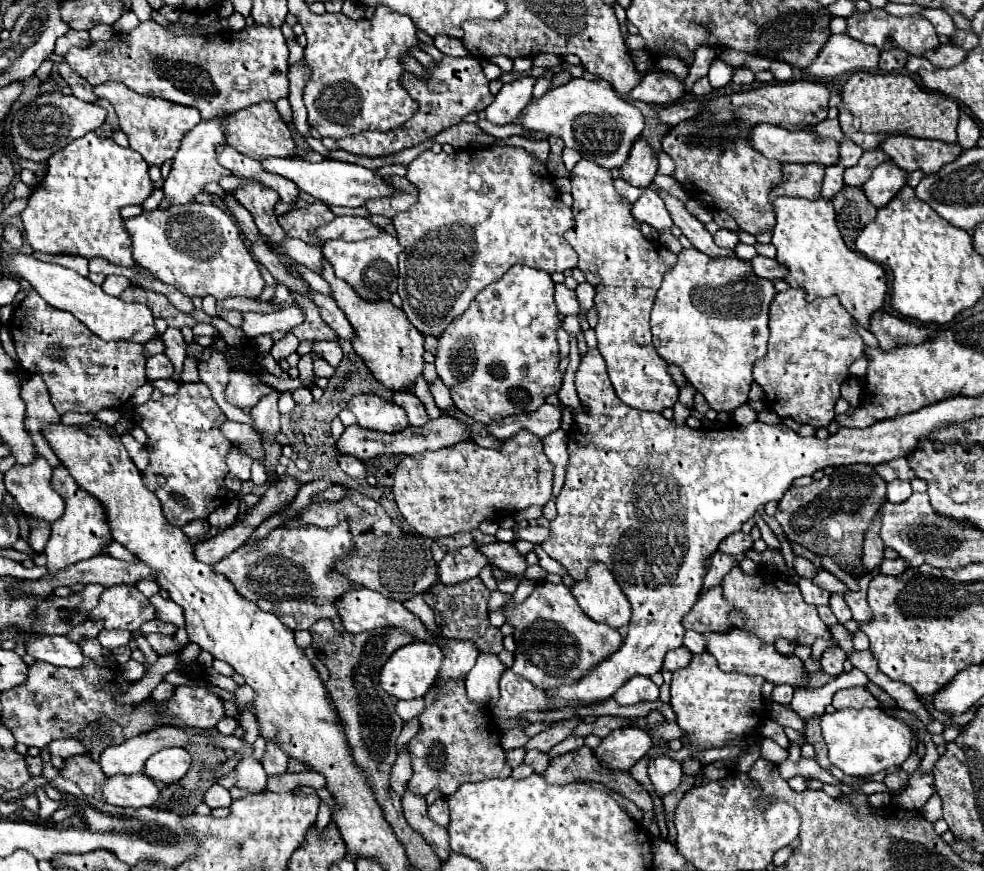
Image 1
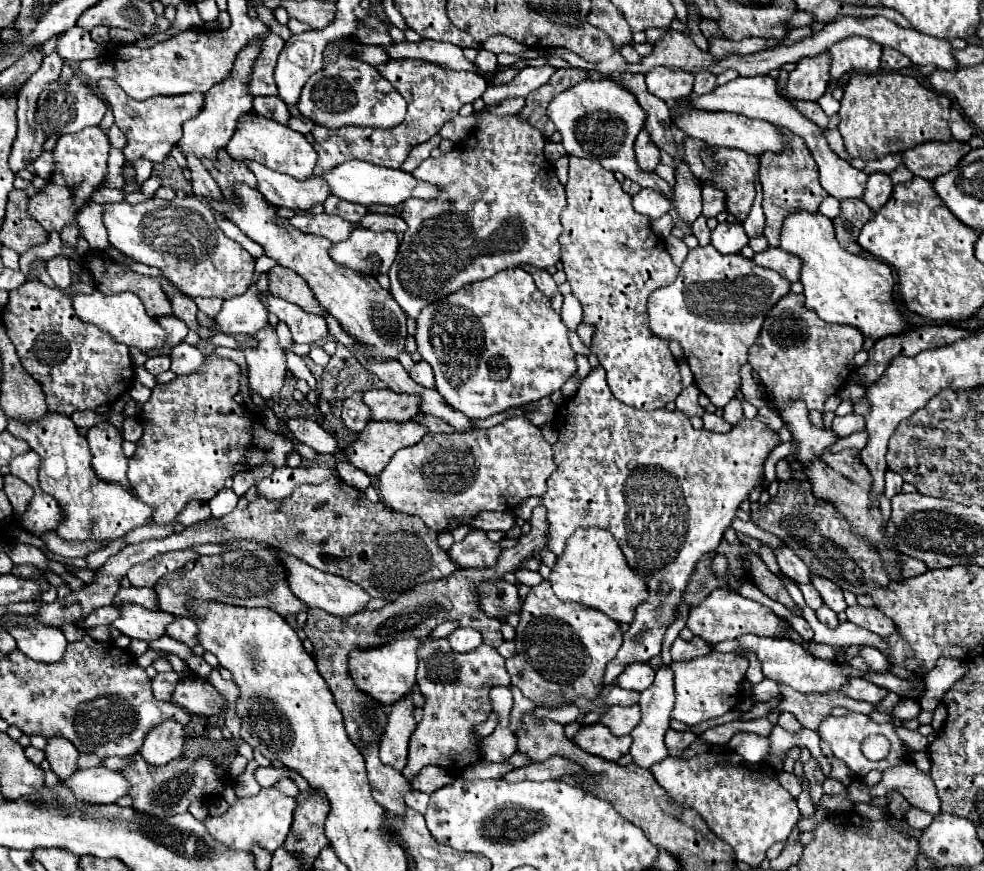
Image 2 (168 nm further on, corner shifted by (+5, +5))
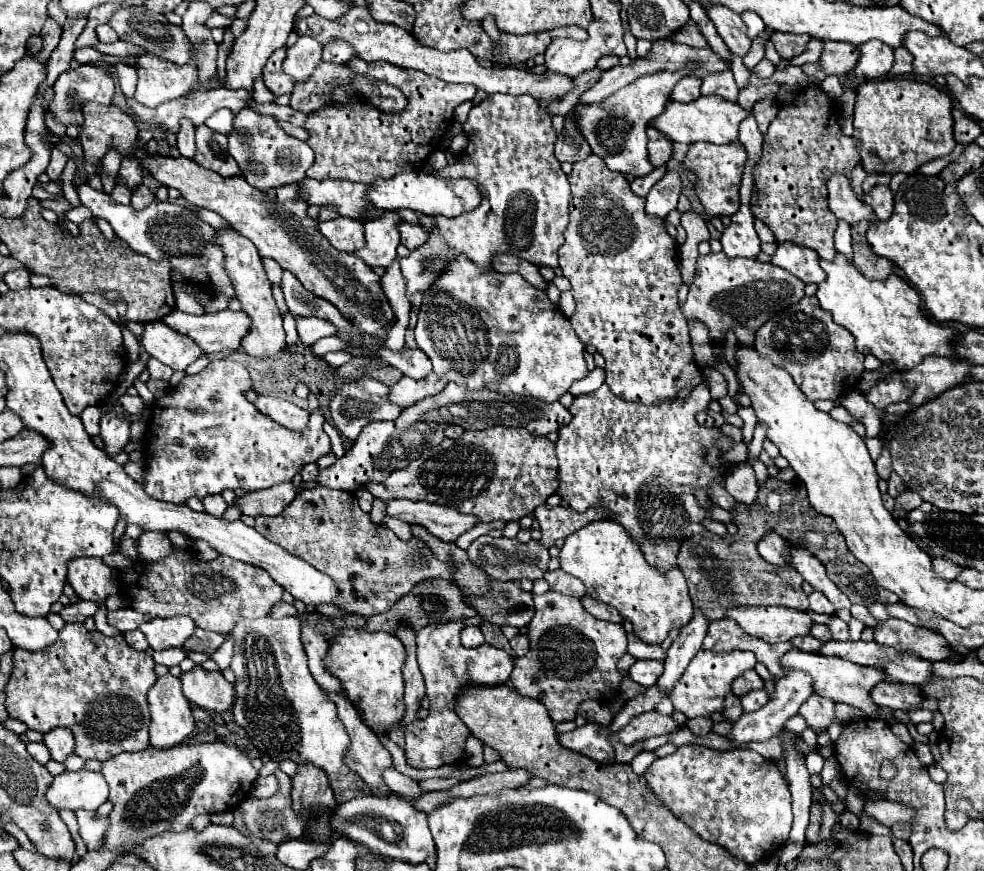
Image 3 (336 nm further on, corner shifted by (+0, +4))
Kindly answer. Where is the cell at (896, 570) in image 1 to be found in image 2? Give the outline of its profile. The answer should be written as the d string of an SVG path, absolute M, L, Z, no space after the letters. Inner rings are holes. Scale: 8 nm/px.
M900 554L900 558L898 558L898 568L902 572L902 578L912 578L912 576L924 574L928 570L924 562L918 562L916 558L908 558L904 554Z

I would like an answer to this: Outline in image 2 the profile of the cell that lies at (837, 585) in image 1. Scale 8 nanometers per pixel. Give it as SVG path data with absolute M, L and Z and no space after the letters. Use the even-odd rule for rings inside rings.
M782 548L776 552L778 558L778 566L784 574L788 574L792 580L796 580L798 584L810 584L810 568L790 550L790 548Z

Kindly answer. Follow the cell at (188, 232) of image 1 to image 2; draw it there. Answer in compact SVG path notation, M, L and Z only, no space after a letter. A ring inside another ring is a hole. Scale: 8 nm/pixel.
M196 196L160 200L150 198L142 204L104 204L104 226L112 246L134 262L158 268L164 276L190 298L234 298L248 290L254 276L254 258L216 224L214 210Z

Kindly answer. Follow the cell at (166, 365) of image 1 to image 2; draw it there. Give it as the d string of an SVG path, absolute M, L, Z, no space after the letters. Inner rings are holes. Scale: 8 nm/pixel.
M152 356L152 358L148 358L148 362L144 364L144 368L146 368L150 374L158 376L160 372L170 370L170 358L168 358L168 356Z

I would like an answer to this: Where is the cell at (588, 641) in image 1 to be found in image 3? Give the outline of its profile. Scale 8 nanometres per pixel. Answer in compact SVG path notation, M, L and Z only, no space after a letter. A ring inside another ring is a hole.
M547 591L545 595L535 595L535 617L529 623L527 635L531 639L531 649L525 657L515 659L511 683L517 693L541 701L555 723L573 721L575 711L583 699L599 699L601 703L611 703L619 695L623 675L617 669L617 661L627 651L627 637L621 625L595 619L583 609L581 601L575 597Z

